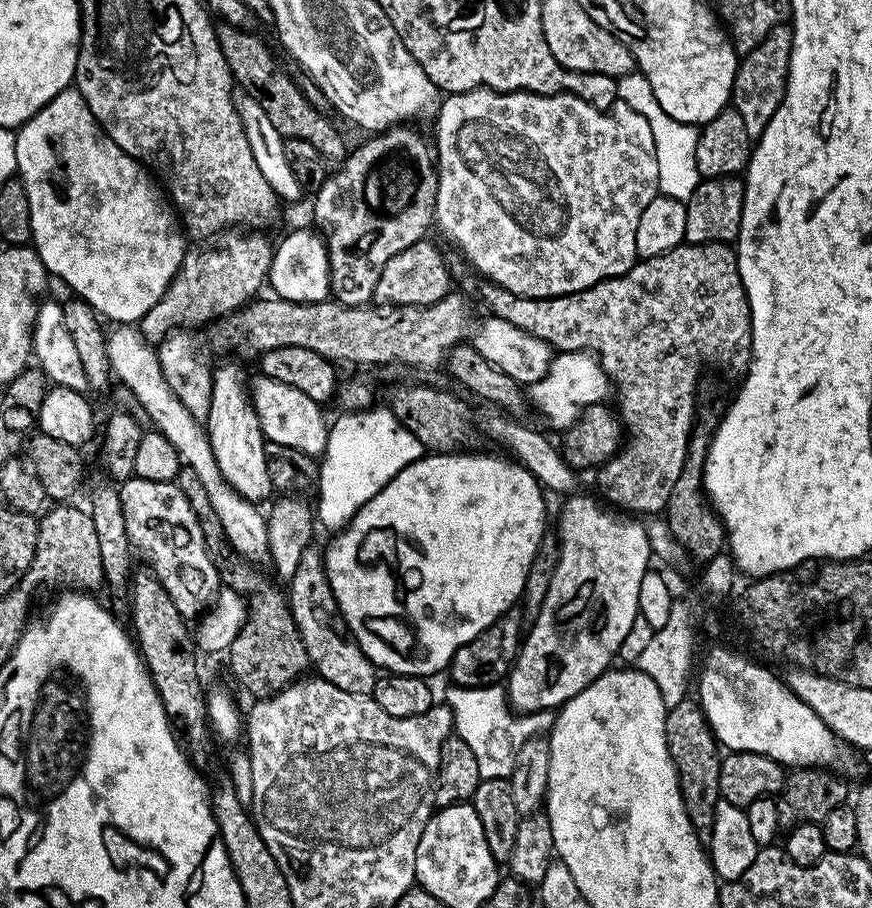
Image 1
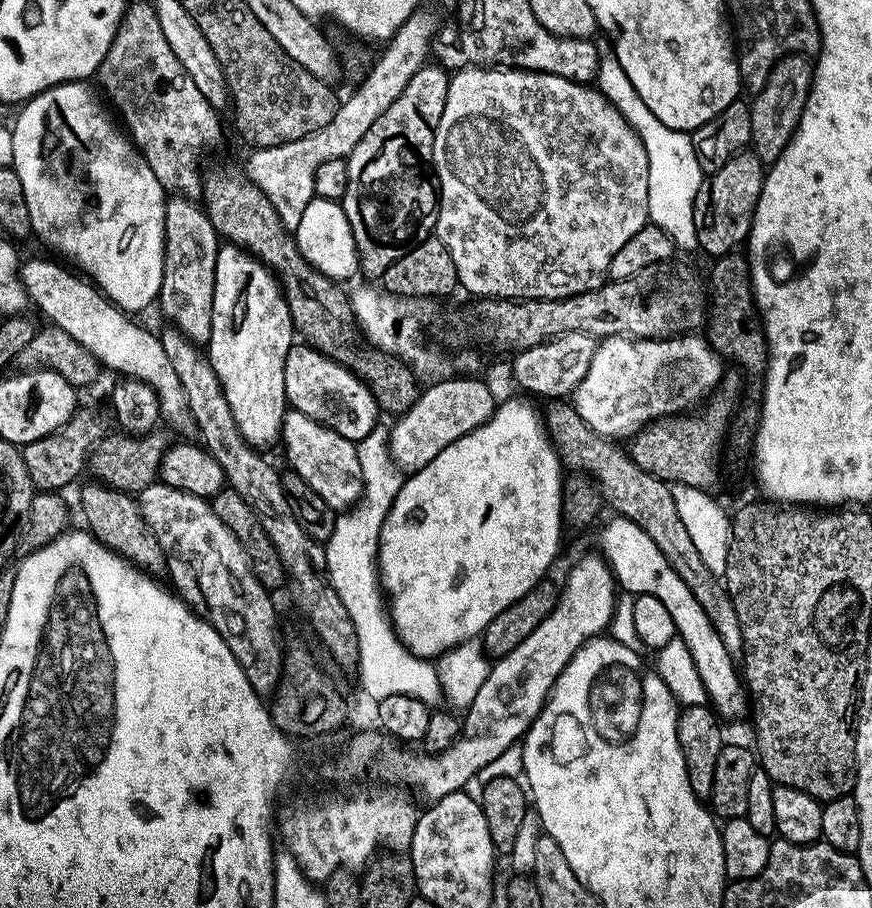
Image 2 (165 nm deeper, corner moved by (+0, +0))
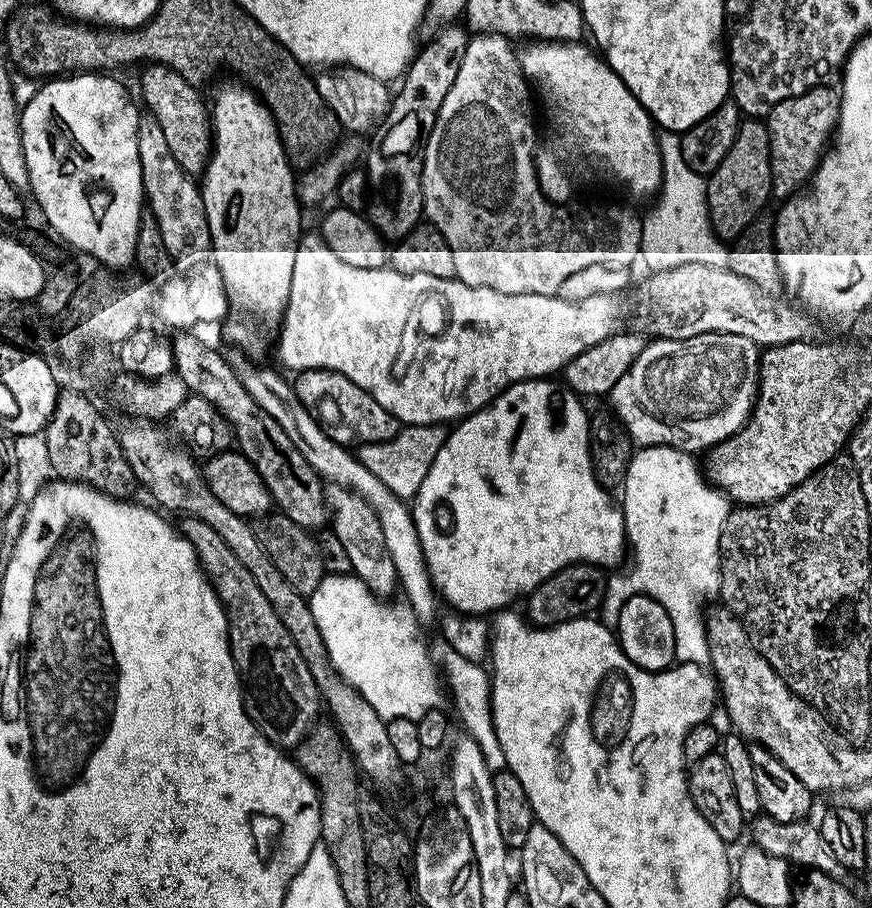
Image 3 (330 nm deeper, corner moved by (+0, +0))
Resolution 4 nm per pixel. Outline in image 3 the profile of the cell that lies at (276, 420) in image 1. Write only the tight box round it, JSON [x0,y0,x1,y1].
[326,486,398,598]

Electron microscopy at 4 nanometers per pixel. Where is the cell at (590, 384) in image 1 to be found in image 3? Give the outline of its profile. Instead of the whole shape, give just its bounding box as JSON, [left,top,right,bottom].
[611,332,761,453]

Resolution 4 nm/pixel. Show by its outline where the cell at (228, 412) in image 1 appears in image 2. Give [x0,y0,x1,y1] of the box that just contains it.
[206,246,294,450]

